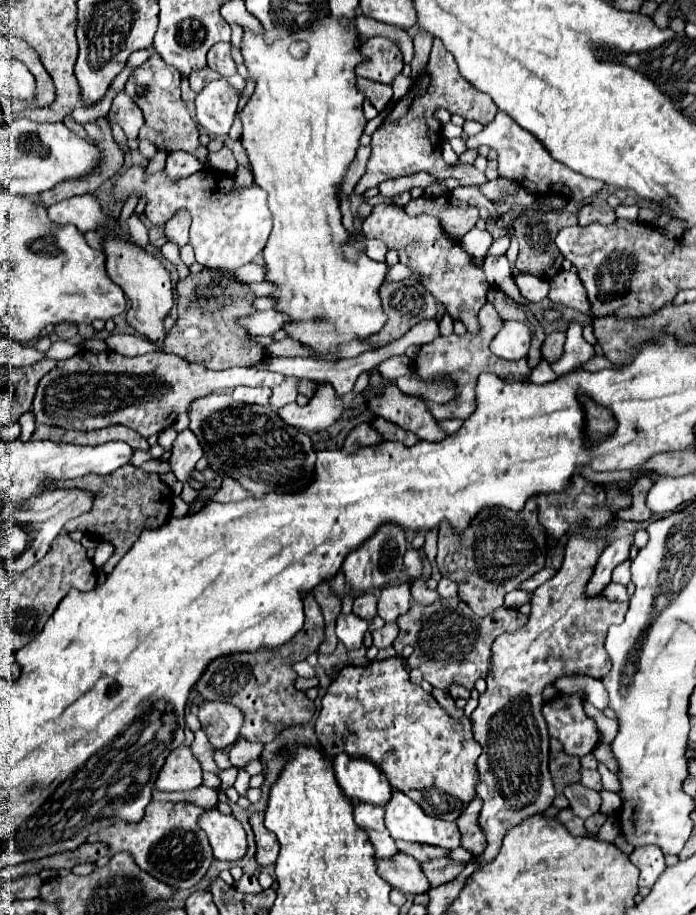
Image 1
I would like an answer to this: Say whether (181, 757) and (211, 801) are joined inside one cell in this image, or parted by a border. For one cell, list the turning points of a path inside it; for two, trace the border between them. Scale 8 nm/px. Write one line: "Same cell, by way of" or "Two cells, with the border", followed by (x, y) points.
Two cells, with the border (154, 788), (157, 788), (159, 791), (164, 792), (185, 792), (192, 791), (193, 789), (198, 789), (199, 787), (201, 787), (201, 785), (203, 785)

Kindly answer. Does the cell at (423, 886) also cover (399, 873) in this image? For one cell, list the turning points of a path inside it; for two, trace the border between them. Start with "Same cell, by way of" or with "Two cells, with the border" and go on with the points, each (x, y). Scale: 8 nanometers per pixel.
Same cell, by way of (412, 876)

